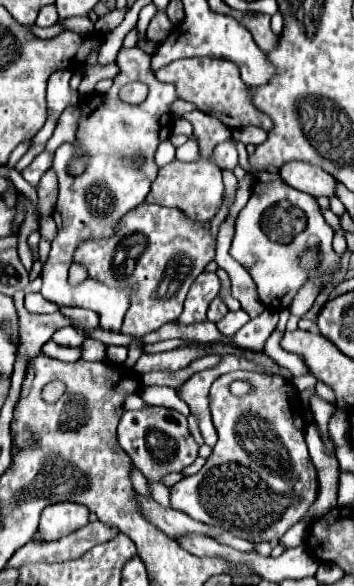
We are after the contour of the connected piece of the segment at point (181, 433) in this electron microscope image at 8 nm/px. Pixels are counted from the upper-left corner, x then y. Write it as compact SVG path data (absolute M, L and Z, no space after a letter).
M149 406L143 410L127 410L123 412L117 426L119 446L129 454L133 466L143 472L143 476L151 482L159 482L165 474L181 472L189 464L195 462L199 444L189 432L187 418L177 410L169 410L163 406Z

